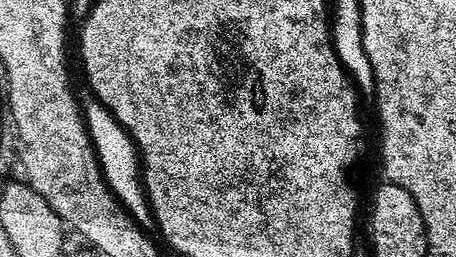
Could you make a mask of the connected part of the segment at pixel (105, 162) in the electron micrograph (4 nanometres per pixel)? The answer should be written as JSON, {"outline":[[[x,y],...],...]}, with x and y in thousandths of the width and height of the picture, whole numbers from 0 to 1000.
{"outline":[[[191,342],[178,346],[171,366],[178,444],[184,455],[193,529],[202,549],[211,611],[219,630],[219,654],[228,677],[228,704],[243,732],[246,755],[263,782],[263,798],[287,837],[309,891],[329,895],[340,883],[340,852],[333,844],[331,802],[325,798],[322,759],[311,712],[311,634],[305,619],[305,588],[296,553],[259,482],[246,440],[211,381],[211,366]]]}

